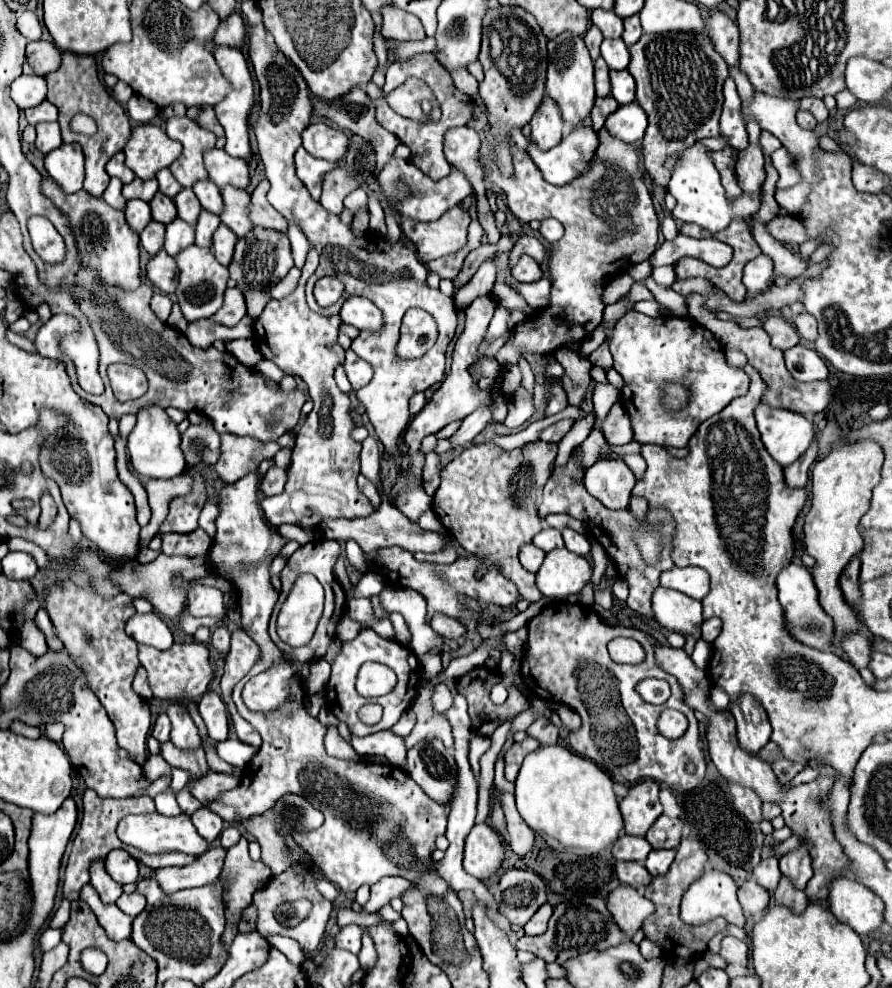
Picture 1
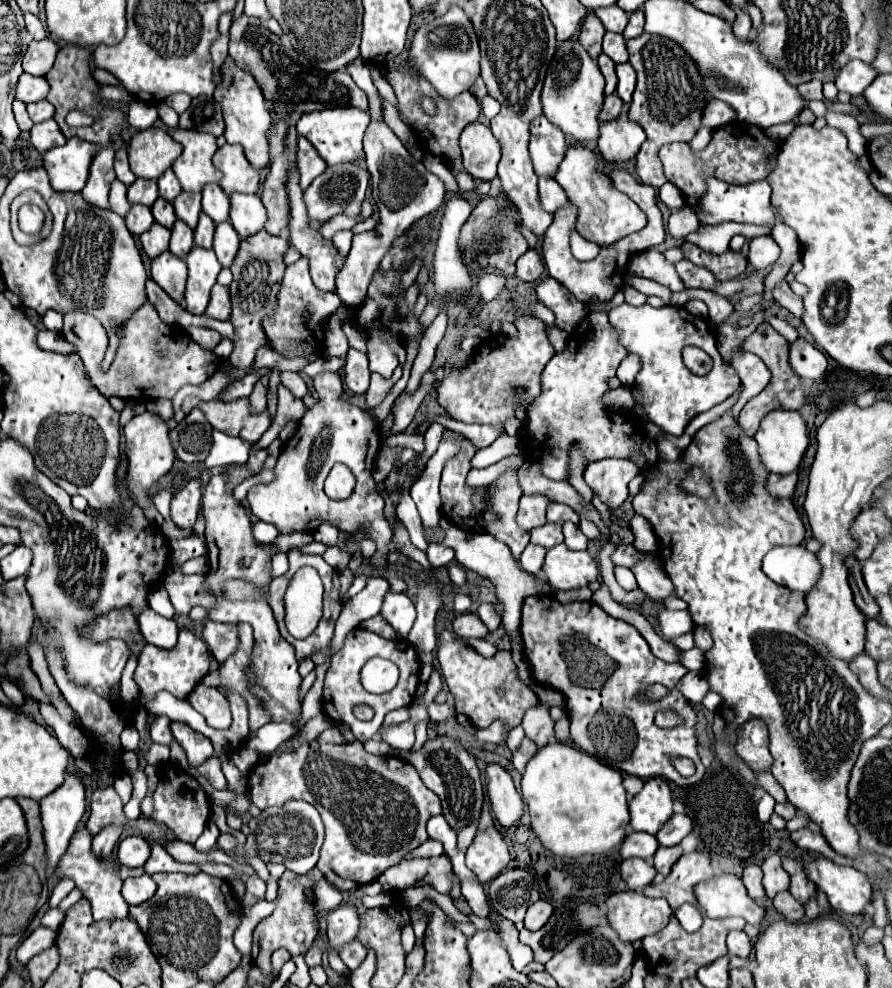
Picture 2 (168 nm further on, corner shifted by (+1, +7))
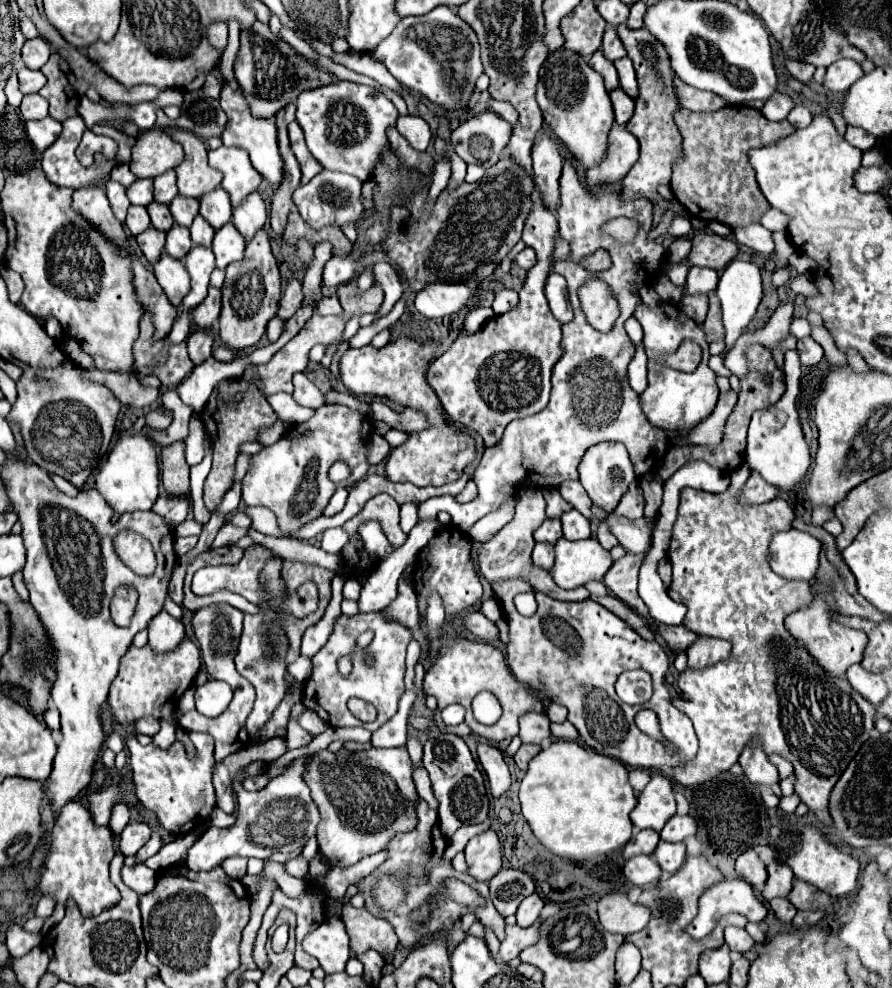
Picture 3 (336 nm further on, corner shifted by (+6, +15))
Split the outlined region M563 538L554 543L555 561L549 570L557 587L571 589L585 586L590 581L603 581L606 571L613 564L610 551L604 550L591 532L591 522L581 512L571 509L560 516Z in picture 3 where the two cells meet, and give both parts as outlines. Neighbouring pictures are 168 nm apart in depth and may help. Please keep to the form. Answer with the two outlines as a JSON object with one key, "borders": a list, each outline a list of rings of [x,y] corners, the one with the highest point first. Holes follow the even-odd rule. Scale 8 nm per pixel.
{"borders":[[[[571,509],[560,516],[561,525],[563,529],[563,538],[570,541],[585,540],[593,536],[591,532],[591,522],[585,518],[581,512],[576,509]]],[[[594,535],[576,541],[559,538],[553,545],[555,561],[549,572],[560,588],[571,589],[590,581],[603,581],[613,564],[610,551],[604,550]]]]}

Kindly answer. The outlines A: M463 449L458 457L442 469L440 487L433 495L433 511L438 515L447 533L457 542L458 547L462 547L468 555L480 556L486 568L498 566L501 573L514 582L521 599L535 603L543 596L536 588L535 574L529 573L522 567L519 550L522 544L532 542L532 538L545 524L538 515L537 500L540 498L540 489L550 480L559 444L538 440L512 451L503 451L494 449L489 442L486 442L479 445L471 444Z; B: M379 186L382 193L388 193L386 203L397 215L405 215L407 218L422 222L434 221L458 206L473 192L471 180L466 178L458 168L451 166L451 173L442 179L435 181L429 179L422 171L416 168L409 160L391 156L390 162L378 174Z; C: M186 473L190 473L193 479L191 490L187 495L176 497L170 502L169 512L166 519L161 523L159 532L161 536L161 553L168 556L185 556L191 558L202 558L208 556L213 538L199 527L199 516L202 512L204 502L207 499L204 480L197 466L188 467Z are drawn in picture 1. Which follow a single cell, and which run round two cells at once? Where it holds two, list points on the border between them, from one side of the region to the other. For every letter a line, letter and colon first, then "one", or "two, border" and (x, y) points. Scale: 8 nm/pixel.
A: one
B: one
C: two, border (198, 525), (193, 530), (185, 533), (163, 532), (160, 534)

